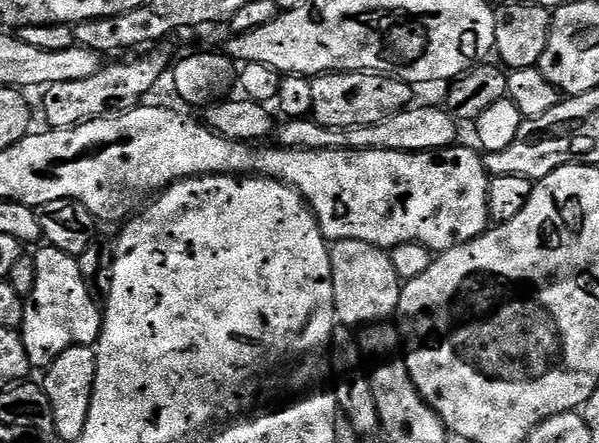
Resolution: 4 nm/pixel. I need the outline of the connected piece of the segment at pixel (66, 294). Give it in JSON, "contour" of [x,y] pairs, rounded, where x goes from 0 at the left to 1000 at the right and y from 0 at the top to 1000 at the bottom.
{"contour":[[[82,555],[65,558],[62,567],[55,571],[60,646],[53,646],[53,664],[43,677],[33,756],[40,790],[47,790],[52,833],[75,835],[120,781],[162,779],[164,756],[170,752],[172,698],[157,679],[154,664],[147,664],[147,646],[140,646],[140,619],[134,619],[125,580]]]}

